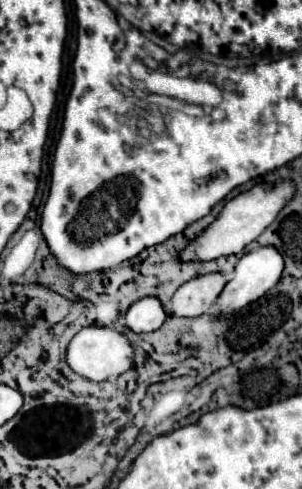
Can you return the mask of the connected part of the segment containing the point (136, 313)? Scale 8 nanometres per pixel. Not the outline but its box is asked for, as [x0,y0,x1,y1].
[124,296,166,334]

